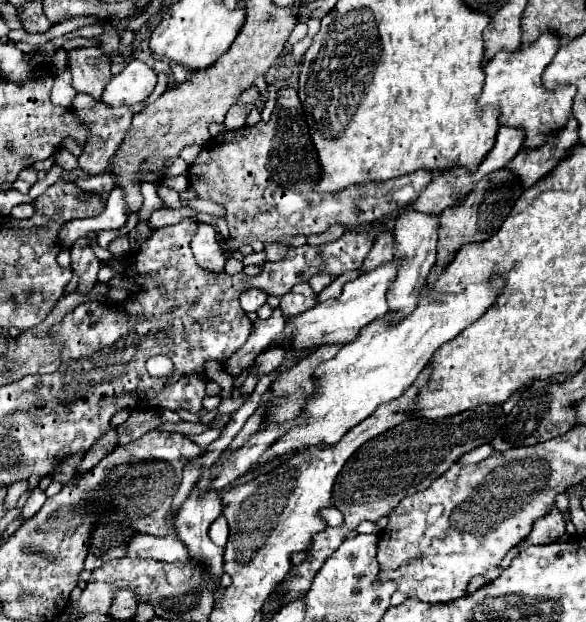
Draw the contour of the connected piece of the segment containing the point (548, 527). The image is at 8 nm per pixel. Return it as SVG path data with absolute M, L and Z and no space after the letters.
M553 508L545 518L539 518L533 524L531 534L523 540L523 544L551 544L557 542L565 534L565 520L559 508Z

